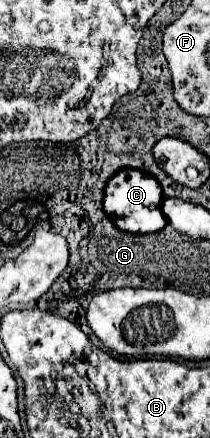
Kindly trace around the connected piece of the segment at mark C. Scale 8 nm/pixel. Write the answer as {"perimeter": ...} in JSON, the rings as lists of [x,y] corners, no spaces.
{"perimeter":[[[122,169],[112,177],[104,191],[104,211],[114,221],[114,225],[128,233],[156,233],[166,227],[164,213],[160,211],[162,203],[160,183],[150,173],[138,169]]]}

